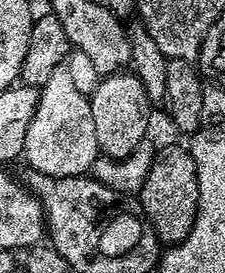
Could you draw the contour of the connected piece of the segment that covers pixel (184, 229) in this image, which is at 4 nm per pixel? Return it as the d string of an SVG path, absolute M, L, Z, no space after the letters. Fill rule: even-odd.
M166 147L154 156L152 169L140 192L142 211L153 225L163 244L182 243L194 228L198 216L198 174L196 161L192 161L189 150L182 147Z

